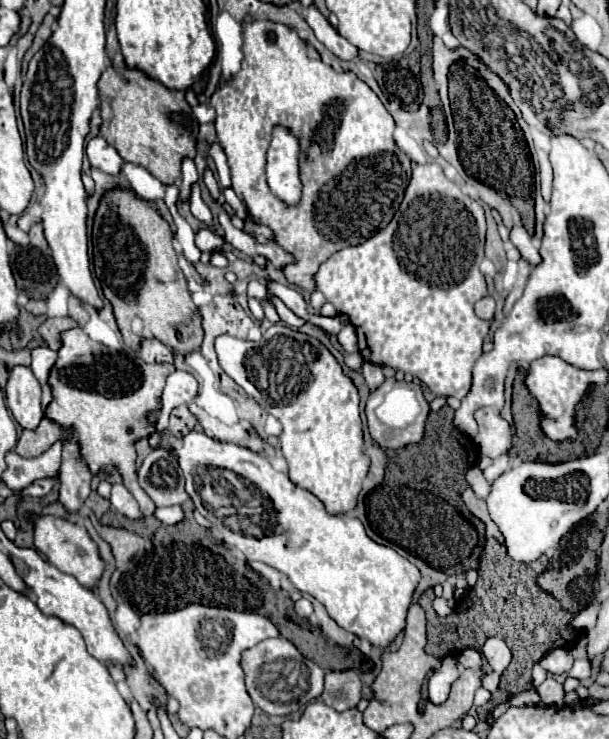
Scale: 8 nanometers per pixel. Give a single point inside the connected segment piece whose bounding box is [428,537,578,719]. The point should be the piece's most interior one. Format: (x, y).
(505, 602)

